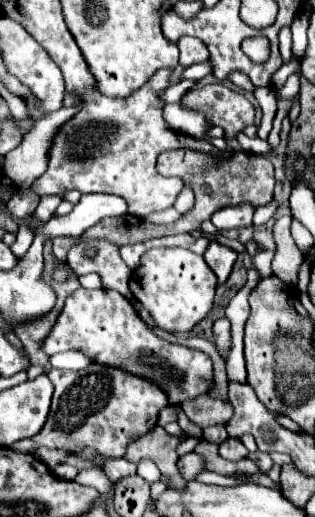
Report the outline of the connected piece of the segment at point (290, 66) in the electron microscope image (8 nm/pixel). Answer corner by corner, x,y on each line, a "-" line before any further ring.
292,59
290,63
284,63
284,65
272,75
272,85
274,85
274,89
282,87
282,85
286,83
286,79
288,79
296,69
298,69
298,63
294,63
294,59

